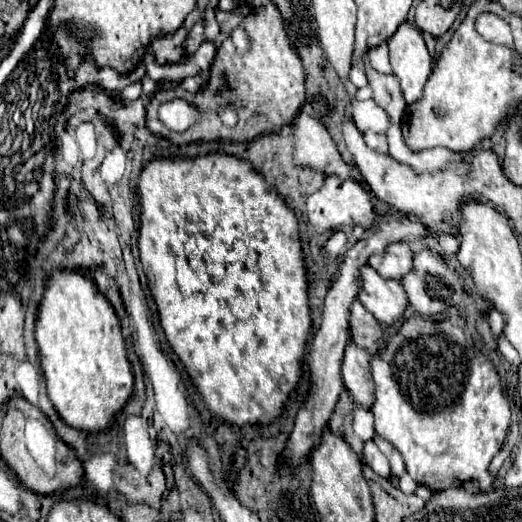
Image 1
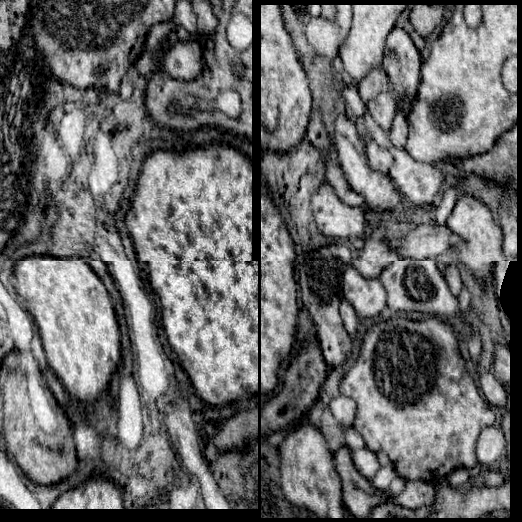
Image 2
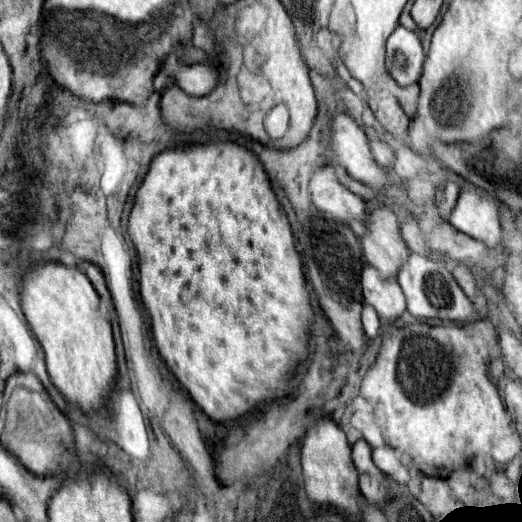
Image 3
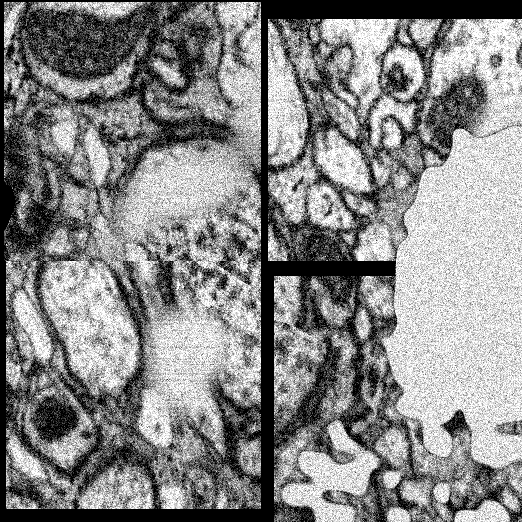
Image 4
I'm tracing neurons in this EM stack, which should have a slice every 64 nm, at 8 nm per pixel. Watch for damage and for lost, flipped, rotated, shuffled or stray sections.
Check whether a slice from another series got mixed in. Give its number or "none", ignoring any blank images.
none

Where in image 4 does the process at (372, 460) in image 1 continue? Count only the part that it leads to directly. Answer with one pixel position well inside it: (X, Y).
(415, 492)

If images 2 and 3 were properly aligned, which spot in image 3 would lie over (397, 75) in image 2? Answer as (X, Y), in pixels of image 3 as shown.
(399, 71)

